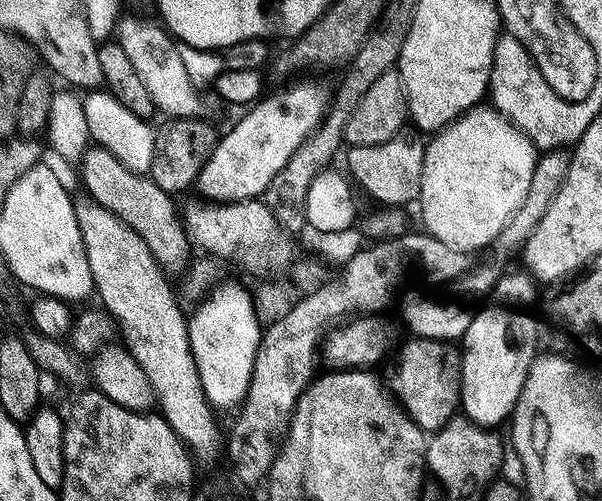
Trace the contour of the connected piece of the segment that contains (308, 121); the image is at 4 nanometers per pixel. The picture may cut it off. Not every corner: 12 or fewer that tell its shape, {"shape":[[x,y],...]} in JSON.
{"shape":[[318,80],[261,97],[196,181],[213,203],[261,197],[326,117]]}

